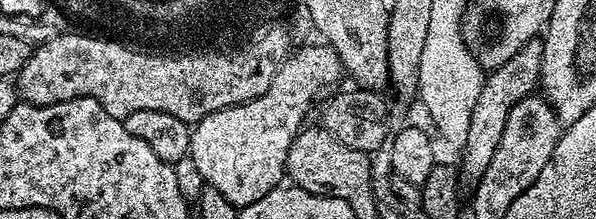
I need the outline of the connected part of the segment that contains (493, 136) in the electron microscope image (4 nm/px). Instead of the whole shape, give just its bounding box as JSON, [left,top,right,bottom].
[459,39,544,186]

